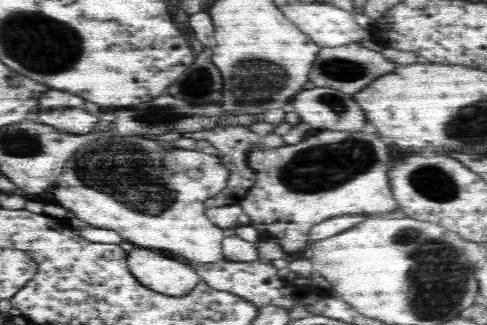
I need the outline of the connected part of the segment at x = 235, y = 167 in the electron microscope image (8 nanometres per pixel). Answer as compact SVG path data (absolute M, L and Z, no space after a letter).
M226 126L226 128L212 128L210 130L202 130L198 132L186 132L184 138L192 140L205 140L218 150L218 158L222 161L224 167L228 167L227 187L224 188L216 198L210 198L205 202L206 208L216 208L218 206L228 206L230 204L238 204L244 200L244 196L251 190L251 184L255 180L255 174L248 167L248 158L250 149L252 148L265 148L265 136L255 134L250 131L250 128L242 126Z

